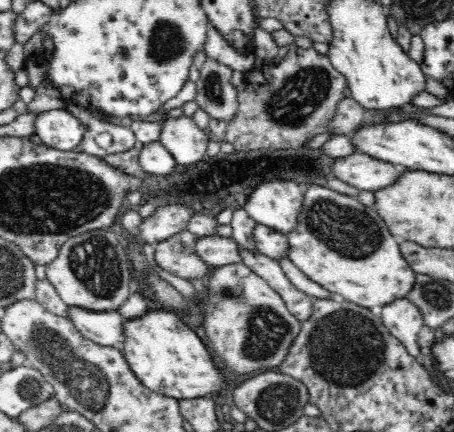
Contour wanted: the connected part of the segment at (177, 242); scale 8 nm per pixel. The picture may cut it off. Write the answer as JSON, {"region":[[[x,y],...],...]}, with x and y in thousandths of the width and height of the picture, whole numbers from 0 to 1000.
{"region":[[[416,532],[341,567],[339,600],[355,623],[403,646],[447,646],[474,616],[434,588],[438,549]]]}

